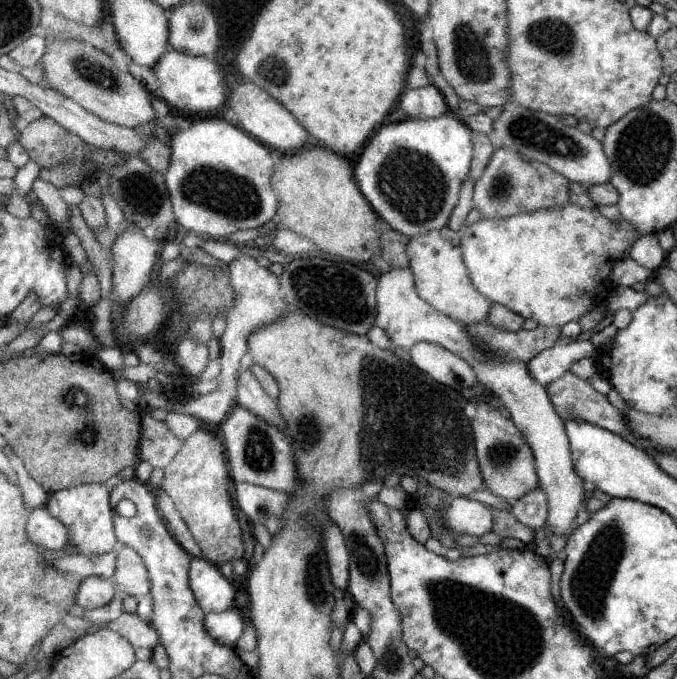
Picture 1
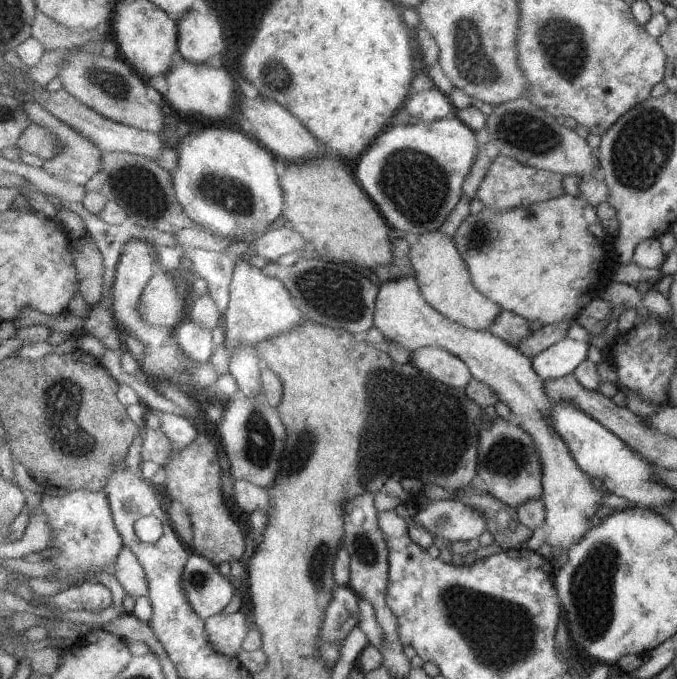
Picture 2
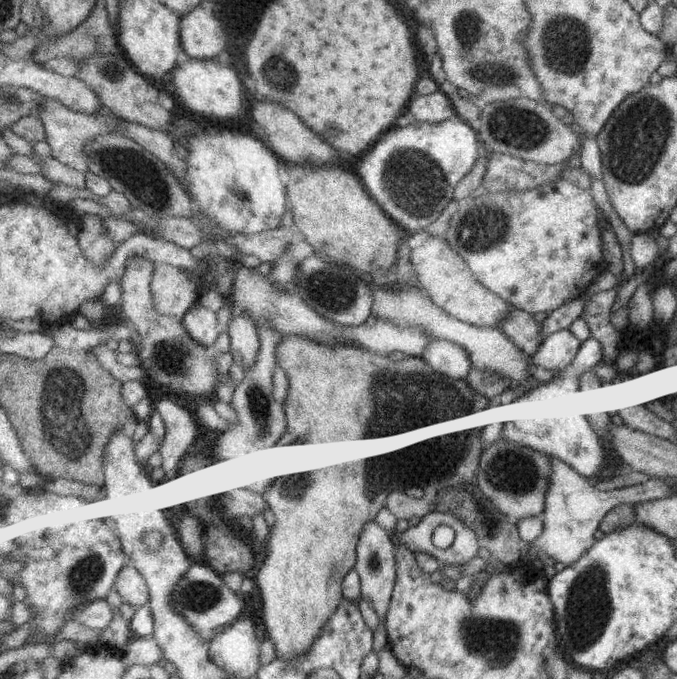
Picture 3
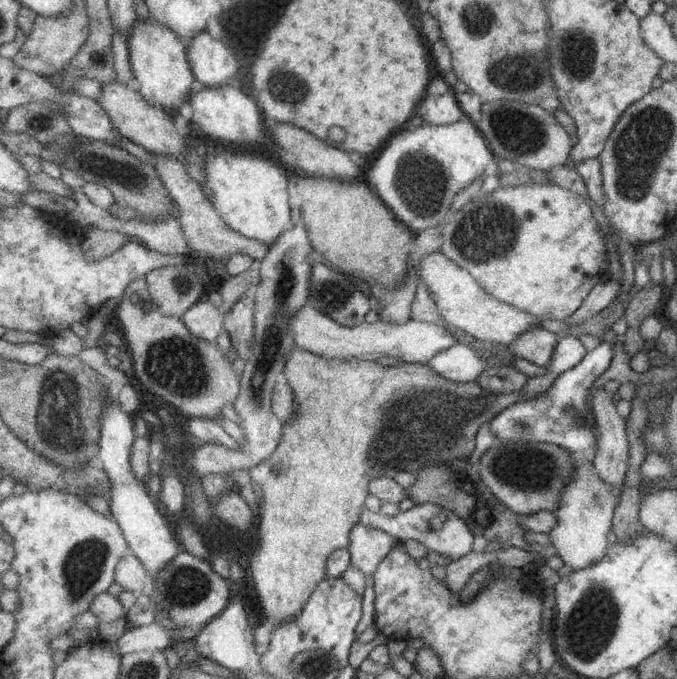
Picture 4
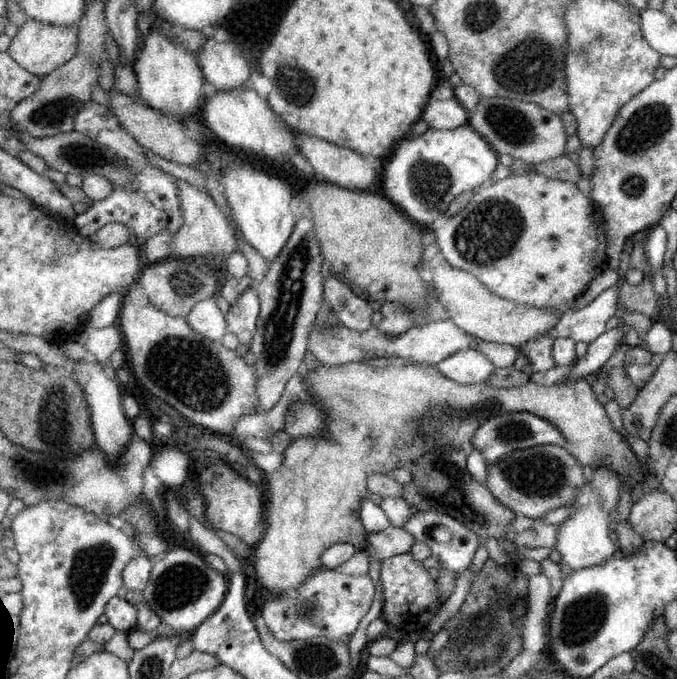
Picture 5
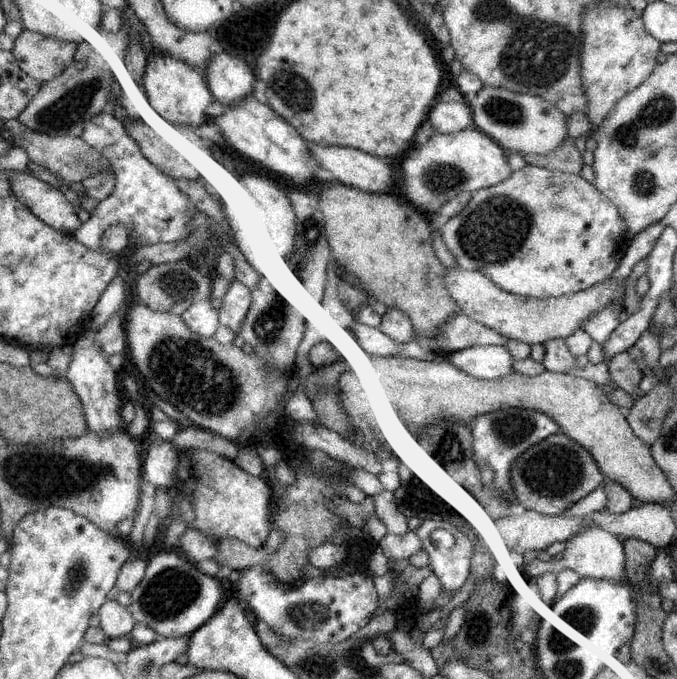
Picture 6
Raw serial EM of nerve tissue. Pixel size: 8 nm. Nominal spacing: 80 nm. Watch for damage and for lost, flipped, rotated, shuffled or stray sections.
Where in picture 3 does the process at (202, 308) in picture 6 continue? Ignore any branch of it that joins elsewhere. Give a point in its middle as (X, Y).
(202, 324)

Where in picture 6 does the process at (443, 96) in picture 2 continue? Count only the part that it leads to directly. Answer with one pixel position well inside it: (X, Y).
(447, 116)

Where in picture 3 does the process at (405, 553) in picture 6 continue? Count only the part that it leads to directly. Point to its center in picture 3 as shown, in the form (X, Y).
(376, 563)

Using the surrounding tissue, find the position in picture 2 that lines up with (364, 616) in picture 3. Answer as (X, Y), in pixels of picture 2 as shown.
(357, 595)

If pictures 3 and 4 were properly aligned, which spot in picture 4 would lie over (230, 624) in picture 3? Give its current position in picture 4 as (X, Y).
(223, 615)

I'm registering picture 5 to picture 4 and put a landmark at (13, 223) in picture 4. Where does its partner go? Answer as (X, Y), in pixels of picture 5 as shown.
(8, 219)

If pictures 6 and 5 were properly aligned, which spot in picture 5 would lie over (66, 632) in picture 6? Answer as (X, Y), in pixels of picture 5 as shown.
(78, 631)

